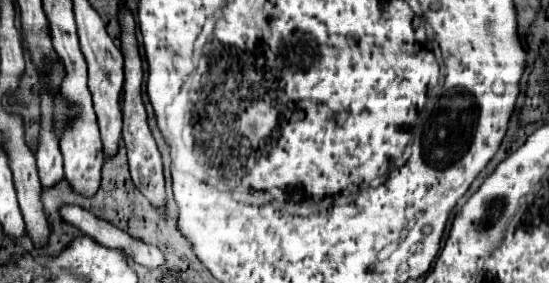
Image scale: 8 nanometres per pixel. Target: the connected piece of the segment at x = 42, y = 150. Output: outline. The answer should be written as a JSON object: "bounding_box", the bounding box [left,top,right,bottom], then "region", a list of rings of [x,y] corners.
{"bounding_box":[36,92,62,188],"region":[[[42,92],[42,132],[40,132],[40,146],[36,152],[36,166],[40,184],[46,188],[54,188],[62,178],[62,154],[58,146],[58,138],[52,130],[52,98]]]}

